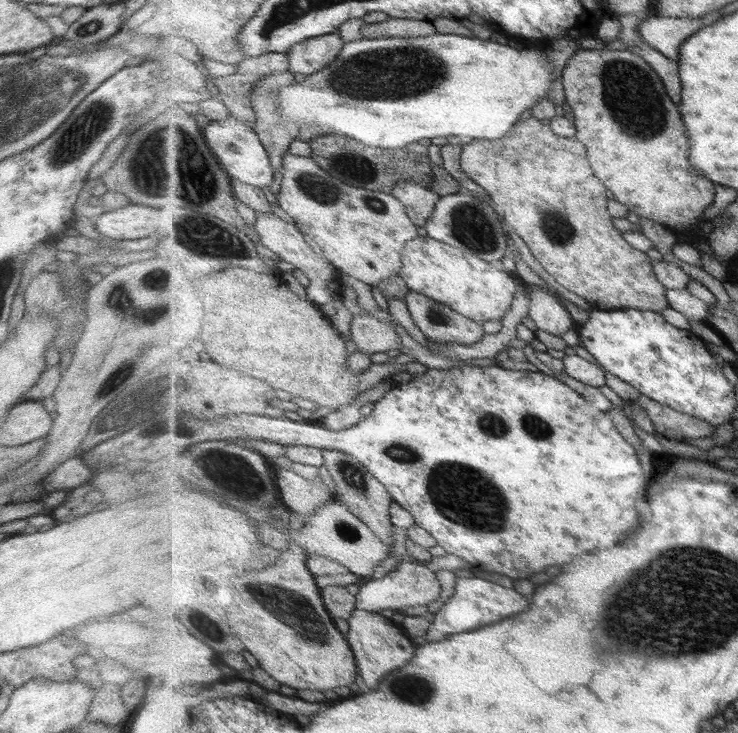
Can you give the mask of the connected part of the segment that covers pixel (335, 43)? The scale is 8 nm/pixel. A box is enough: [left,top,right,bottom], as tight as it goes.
[288,31,344,77]

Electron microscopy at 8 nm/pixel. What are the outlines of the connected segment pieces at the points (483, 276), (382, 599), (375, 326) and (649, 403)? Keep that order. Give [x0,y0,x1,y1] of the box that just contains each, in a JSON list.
[[400,234,519,324],[357,560,444,612],[351,314,402,354],[633,394,716,441]]

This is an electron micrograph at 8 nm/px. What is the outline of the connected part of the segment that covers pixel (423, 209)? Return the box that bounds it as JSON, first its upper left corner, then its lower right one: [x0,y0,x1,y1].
[394,182,440,227]

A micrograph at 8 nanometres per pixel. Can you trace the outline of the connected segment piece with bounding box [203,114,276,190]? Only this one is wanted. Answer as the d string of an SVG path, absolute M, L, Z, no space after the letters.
M234 114L223 121L204 121L203 126L212 150L217 154L224 170L229 172L235 181L242 180L246 184L252 184L264 190L272 188L272 184L276 182L276 171L274 171L270 153L256 128L248 125L246 121L240 121Z

